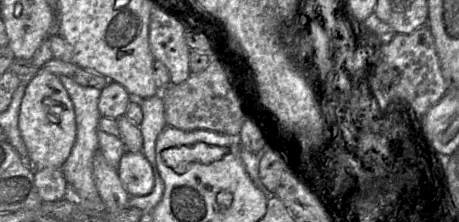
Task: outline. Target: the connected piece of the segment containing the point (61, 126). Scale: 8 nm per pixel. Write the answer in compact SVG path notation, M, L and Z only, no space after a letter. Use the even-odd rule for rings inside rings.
M41 70L26 83L18 129L27 149L28 163L34 170L62 167L76 140L76 121L72 101L57 75Z

